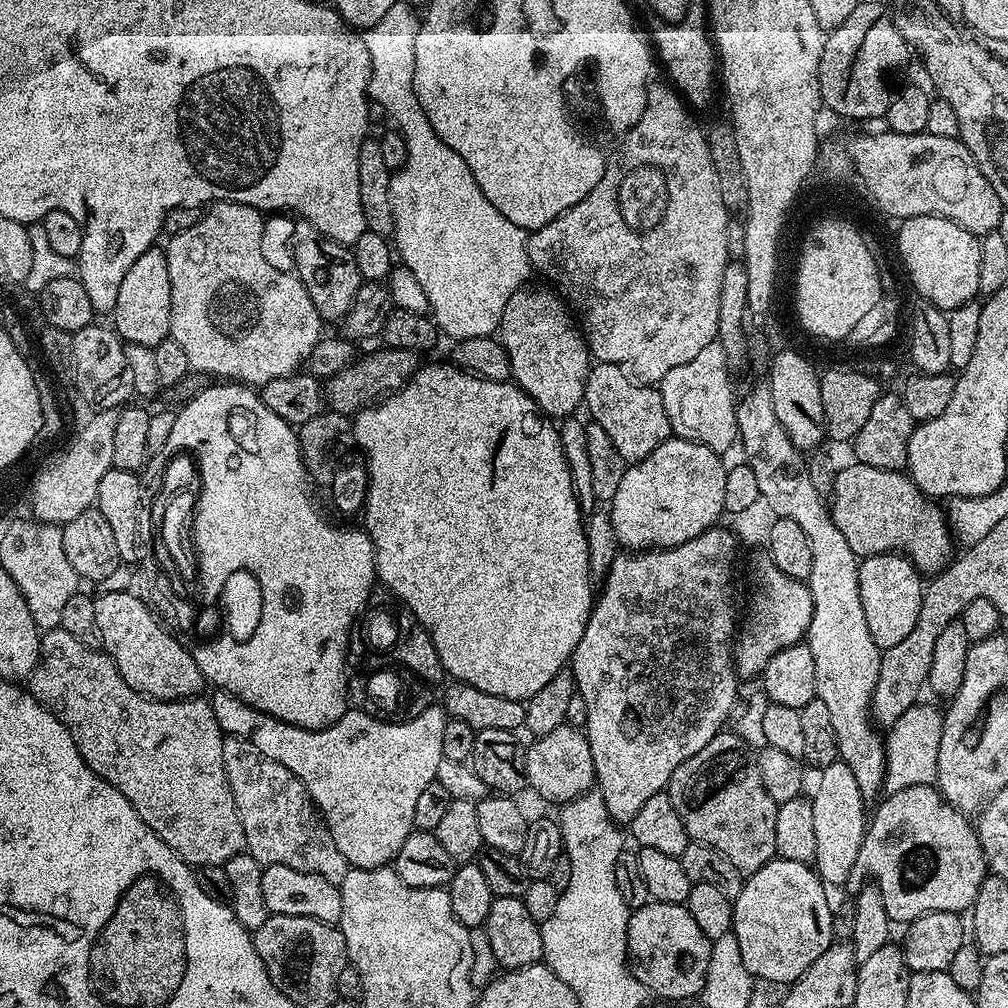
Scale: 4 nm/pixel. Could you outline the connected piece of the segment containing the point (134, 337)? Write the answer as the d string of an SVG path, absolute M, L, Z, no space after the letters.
M153 246L146 250L118 286L118 302L111 313L114 331L125 344L137 344L153 349L158 342L169 339L170 326L170 270L165 249Z

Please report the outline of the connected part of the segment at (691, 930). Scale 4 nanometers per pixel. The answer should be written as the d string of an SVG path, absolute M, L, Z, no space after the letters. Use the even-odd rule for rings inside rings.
M650 902L646 906L635 909L628 917L628 963L632 975L638 978L649 993L661 996L664 1000L688 1000L699 997L704 989L706 974L710 966L712 941L708 940L702 930L698 930L698 922L690 918L684 904L661 904Z

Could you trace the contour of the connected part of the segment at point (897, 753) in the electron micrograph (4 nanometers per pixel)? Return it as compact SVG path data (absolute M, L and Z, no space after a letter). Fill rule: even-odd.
M924 703L908 708L889 729L890 736L885 739L887 772L884 775L884 787L887 793L908 789L910 786L935 783L943 713Z

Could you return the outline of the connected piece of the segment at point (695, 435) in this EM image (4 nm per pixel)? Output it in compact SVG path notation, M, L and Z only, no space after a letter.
M713 342L701 350L691 362L674 366L666 378L662 378L658 391L666 406L668 421L673 433L681 440L698 442L710 450L721 454L732 443L737 443L736 406L737 393L732 393L732 376L728 355L722 350L719 342Z

